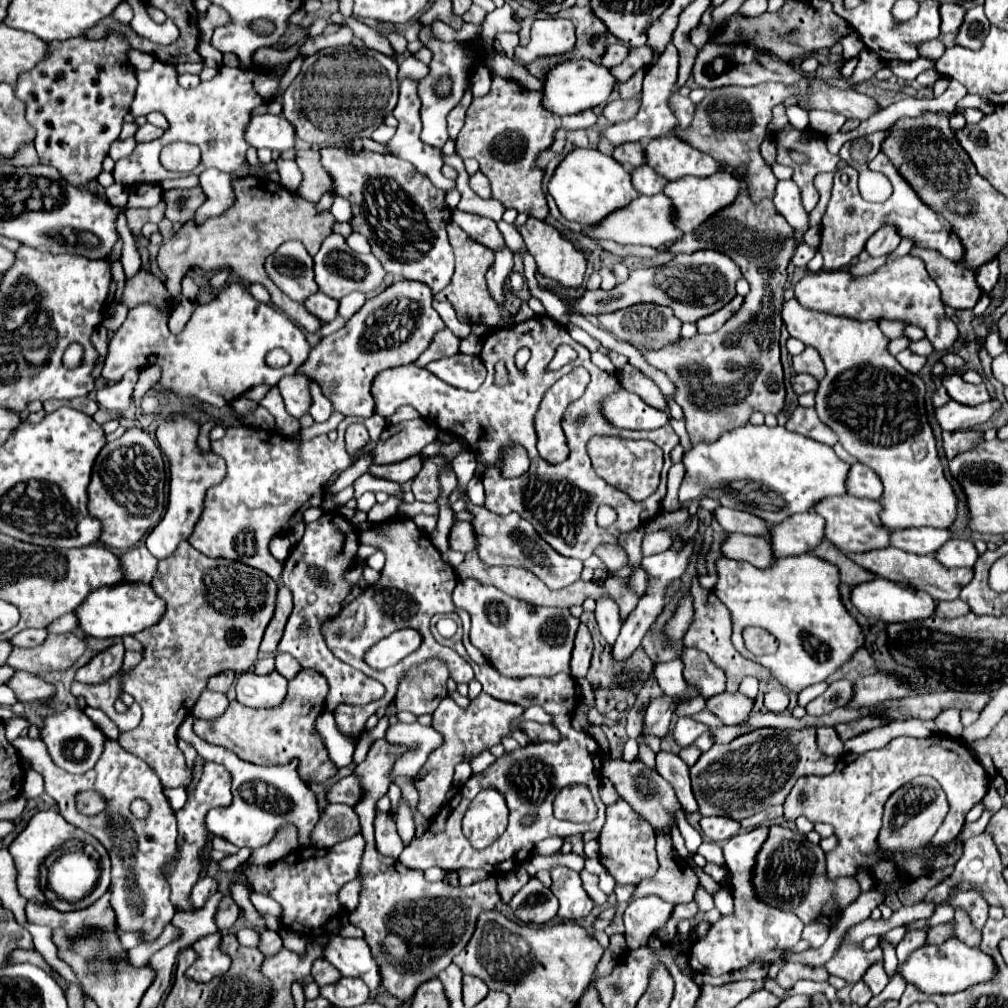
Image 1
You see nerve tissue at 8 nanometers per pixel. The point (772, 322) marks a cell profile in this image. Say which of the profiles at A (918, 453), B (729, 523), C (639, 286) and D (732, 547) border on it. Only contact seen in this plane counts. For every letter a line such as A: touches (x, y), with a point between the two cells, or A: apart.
A: touches (781, 313)
B: apart
C: touches (717, 251)
D: apart

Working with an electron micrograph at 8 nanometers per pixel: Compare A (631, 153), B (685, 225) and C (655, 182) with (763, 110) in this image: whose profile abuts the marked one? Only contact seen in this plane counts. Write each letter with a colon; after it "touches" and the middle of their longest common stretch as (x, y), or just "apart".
A: apart
B: touches (727, 168)
C: apart

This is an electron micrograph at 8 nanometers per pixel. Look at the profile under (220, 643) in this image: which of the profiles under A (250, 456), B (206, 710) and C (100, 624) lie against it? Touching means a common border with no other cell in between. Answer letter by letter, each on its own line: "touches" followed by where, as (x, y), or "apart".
A: touches (232, 560)
B: touches (196, 701)
C: touches (160, 615)

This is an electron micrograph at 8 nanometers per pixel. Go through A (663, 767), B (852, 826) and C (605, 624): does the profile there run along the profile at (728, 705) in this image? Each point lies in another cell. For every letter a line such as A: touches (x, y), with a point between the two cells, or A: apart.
A: apart
B: apart
C: apart

